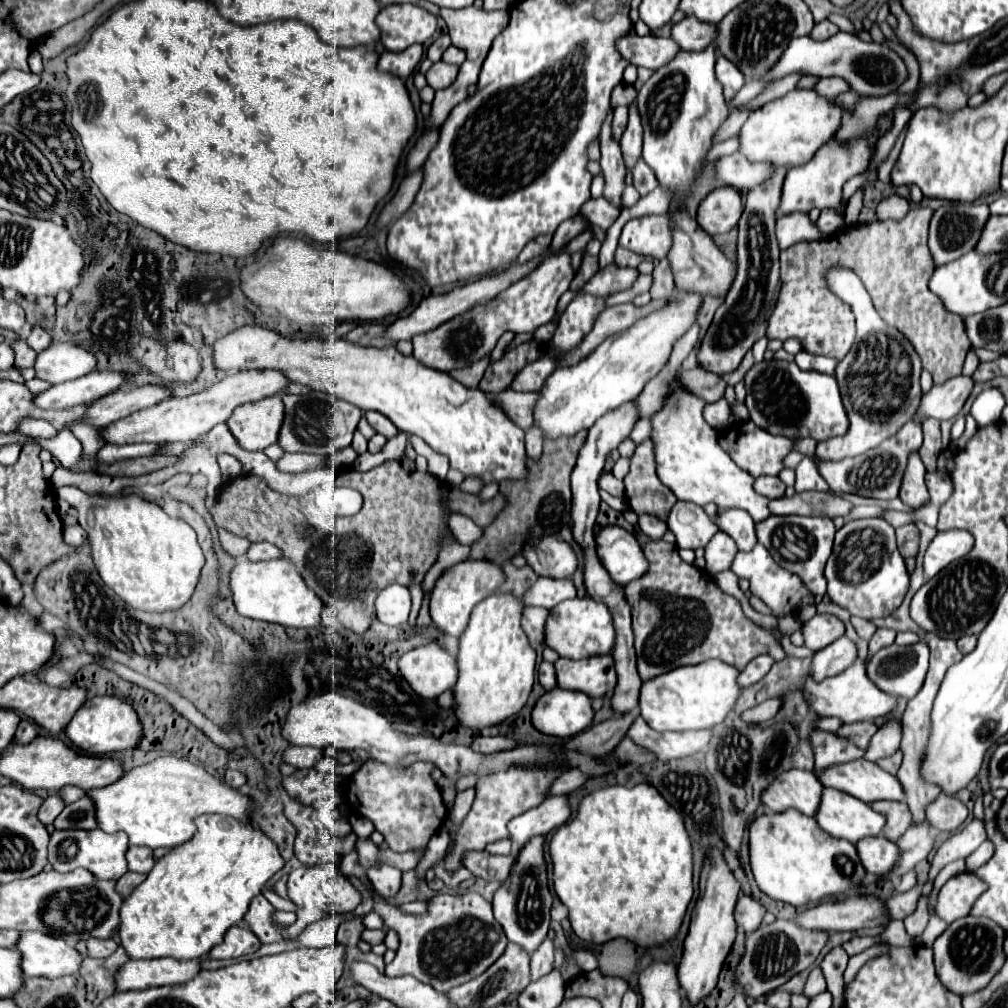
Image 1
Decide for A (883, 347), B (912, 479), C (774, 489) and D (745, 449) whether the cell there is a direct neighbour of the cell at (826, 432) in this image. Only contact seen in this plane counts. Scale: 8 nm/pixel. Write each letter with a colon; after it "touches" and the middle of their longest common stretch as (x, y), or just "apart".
A: touches (844, 411)
B: apart
C: apart
D: touches (770, 432)

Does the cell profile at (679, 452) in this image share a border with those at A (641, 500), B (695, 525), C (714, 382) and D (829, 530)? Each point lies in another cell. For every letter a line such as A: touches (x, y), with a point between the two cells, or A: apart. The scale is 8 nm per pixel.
A: touches (657, 472)
B: touches (691, 501)
C: touches (689, 391)
D: touches (763, 519)

